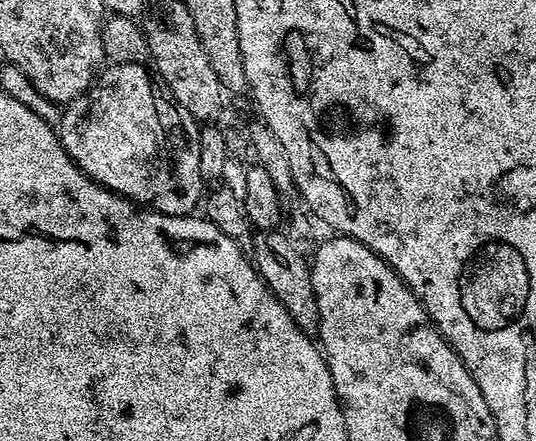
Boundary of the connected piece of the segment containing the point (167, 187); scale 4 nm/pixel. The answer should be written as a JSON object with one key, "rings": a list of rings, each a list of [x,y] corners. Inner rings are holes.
{"rings":[[[113,63],[105,66],[103,70],[97,74],[93,84],[88,90],[83,91],[79,97],[73,99],[71,103],[63,108],[64,111],[60,115],[60,127],[58,123],[58,134],[60,144],[66,149],[66,153],[78,165],[78,169],[86,176],[90,177],[100,187],[104,187],[108,191],[120,195],[124,199],[130,199],[137,205],[143,205],[153,211],[161,211],[164,215],[178,215],[188,217],[193,214],[192,211],[196,206],[198,208],[202,203],[200,197],[200,187],[202,188],[202,180],[198,173],[198,153],[200,152],[200,128],[201,124],[190,117],[190,113],[186,113],[186,109],[182,109],[172,99],[172,94],[168,88],[160,82],[159,78],[145,64],[142,63]]]}

